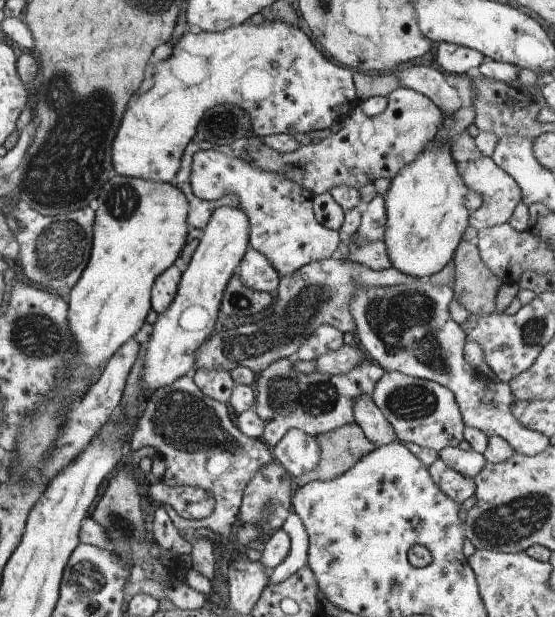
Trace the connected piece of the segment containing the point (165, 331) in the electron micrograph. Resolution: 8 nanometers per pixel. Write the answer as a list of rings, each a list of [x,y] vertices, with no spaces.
[[[225,205],[219,207],[213,213],[213,219],[206,225],[204,235],[201,237],[197,249],[193,252],[192,258],[185,267],[182,267],[182,279],[174,303],[167,309],[167,313],[158,315],[157,321],[152,325],[153,331],[149,341],[144,344],[146,350],[143,369],[141,369],[142,397],[144,397],[143,393],[145,391],[151,393],[155,389],[174,384],[175,381],[185,375],[192,374],[197,351],[212,336],[211,333],[215,329],[215,323],[219,319],[219,309],[222,308],[219,307],[219,305],[222,305],[221,297],[225,295],[238,265],[250,247],[250,227],[250,217],[241,205]]]

